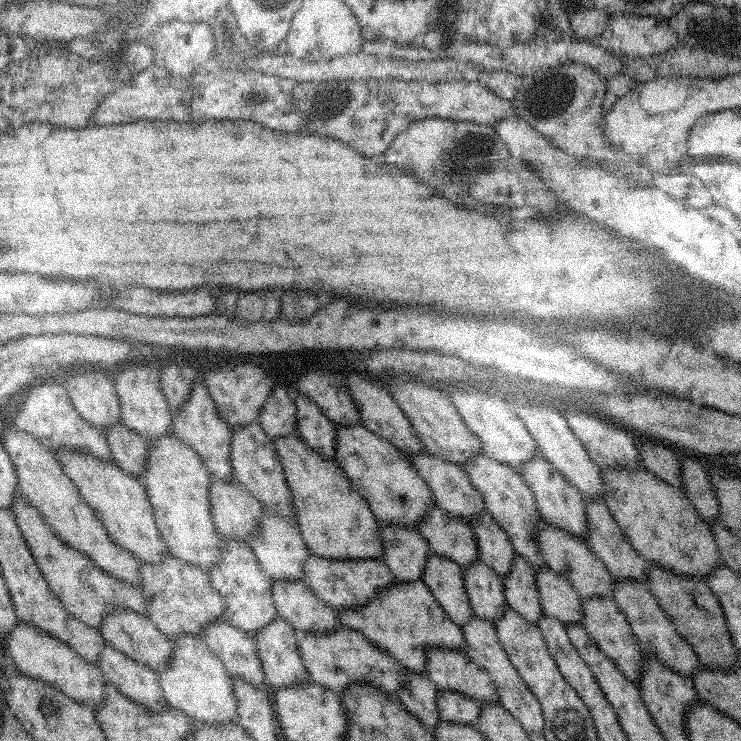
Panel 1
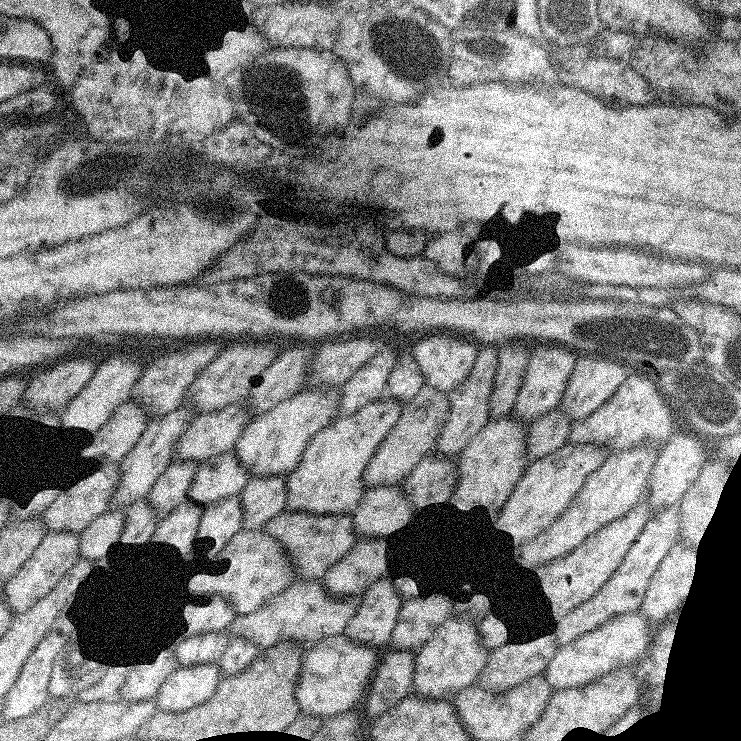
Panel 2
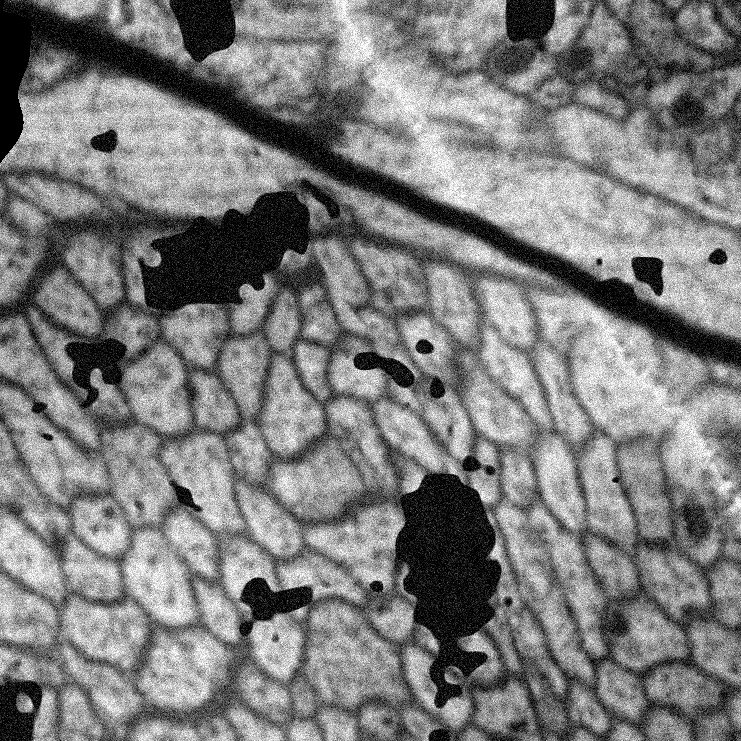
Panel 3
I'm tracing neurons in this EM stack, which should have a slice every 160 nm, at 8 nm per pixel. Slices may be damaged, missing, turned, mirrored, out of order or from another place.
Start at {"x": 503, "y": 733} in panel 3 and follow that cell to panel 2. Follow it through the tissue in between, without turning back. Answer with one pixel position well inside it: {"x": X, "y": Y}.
{"x": 101, "y": 722}

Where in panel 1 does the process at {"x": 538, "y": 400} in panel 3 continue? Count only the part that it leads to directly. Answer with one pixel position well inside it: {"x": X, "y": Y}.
{"x": 560, "y": 503}

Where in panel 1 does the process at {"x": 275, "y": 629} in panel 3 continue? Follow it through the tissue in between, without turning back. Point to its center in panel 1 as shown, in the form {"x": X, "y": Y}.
{"x": 312, "y": 717}

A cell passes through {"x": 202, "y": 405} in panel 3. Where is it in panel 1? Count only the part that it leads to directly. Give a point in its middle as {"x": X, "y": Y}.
{"x": 235, "y": 511}

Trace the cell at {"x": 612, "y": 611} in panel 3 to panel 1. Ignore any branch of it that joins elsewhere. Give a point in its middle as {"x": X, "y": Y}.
{"x": 715, "y": 740}

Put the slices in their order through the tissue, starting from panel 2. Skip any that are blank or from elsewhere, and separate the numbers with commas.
2, 1, 3

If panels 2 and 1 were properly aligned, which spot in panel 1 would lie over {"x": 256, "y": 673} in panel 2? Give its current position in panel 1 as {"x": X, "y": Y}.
{"x": 411, "y": 740}

